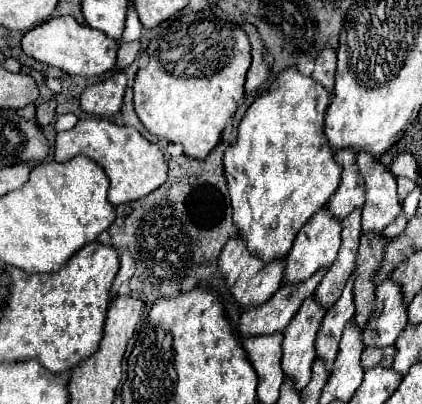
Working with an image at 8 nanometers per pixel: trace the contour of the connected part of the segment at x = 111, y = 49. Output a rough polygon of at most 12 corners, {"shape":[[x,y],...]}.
{"shape":[[72,17],[22,37],[36,61],[70,75],[116,67],[118,41]]}

